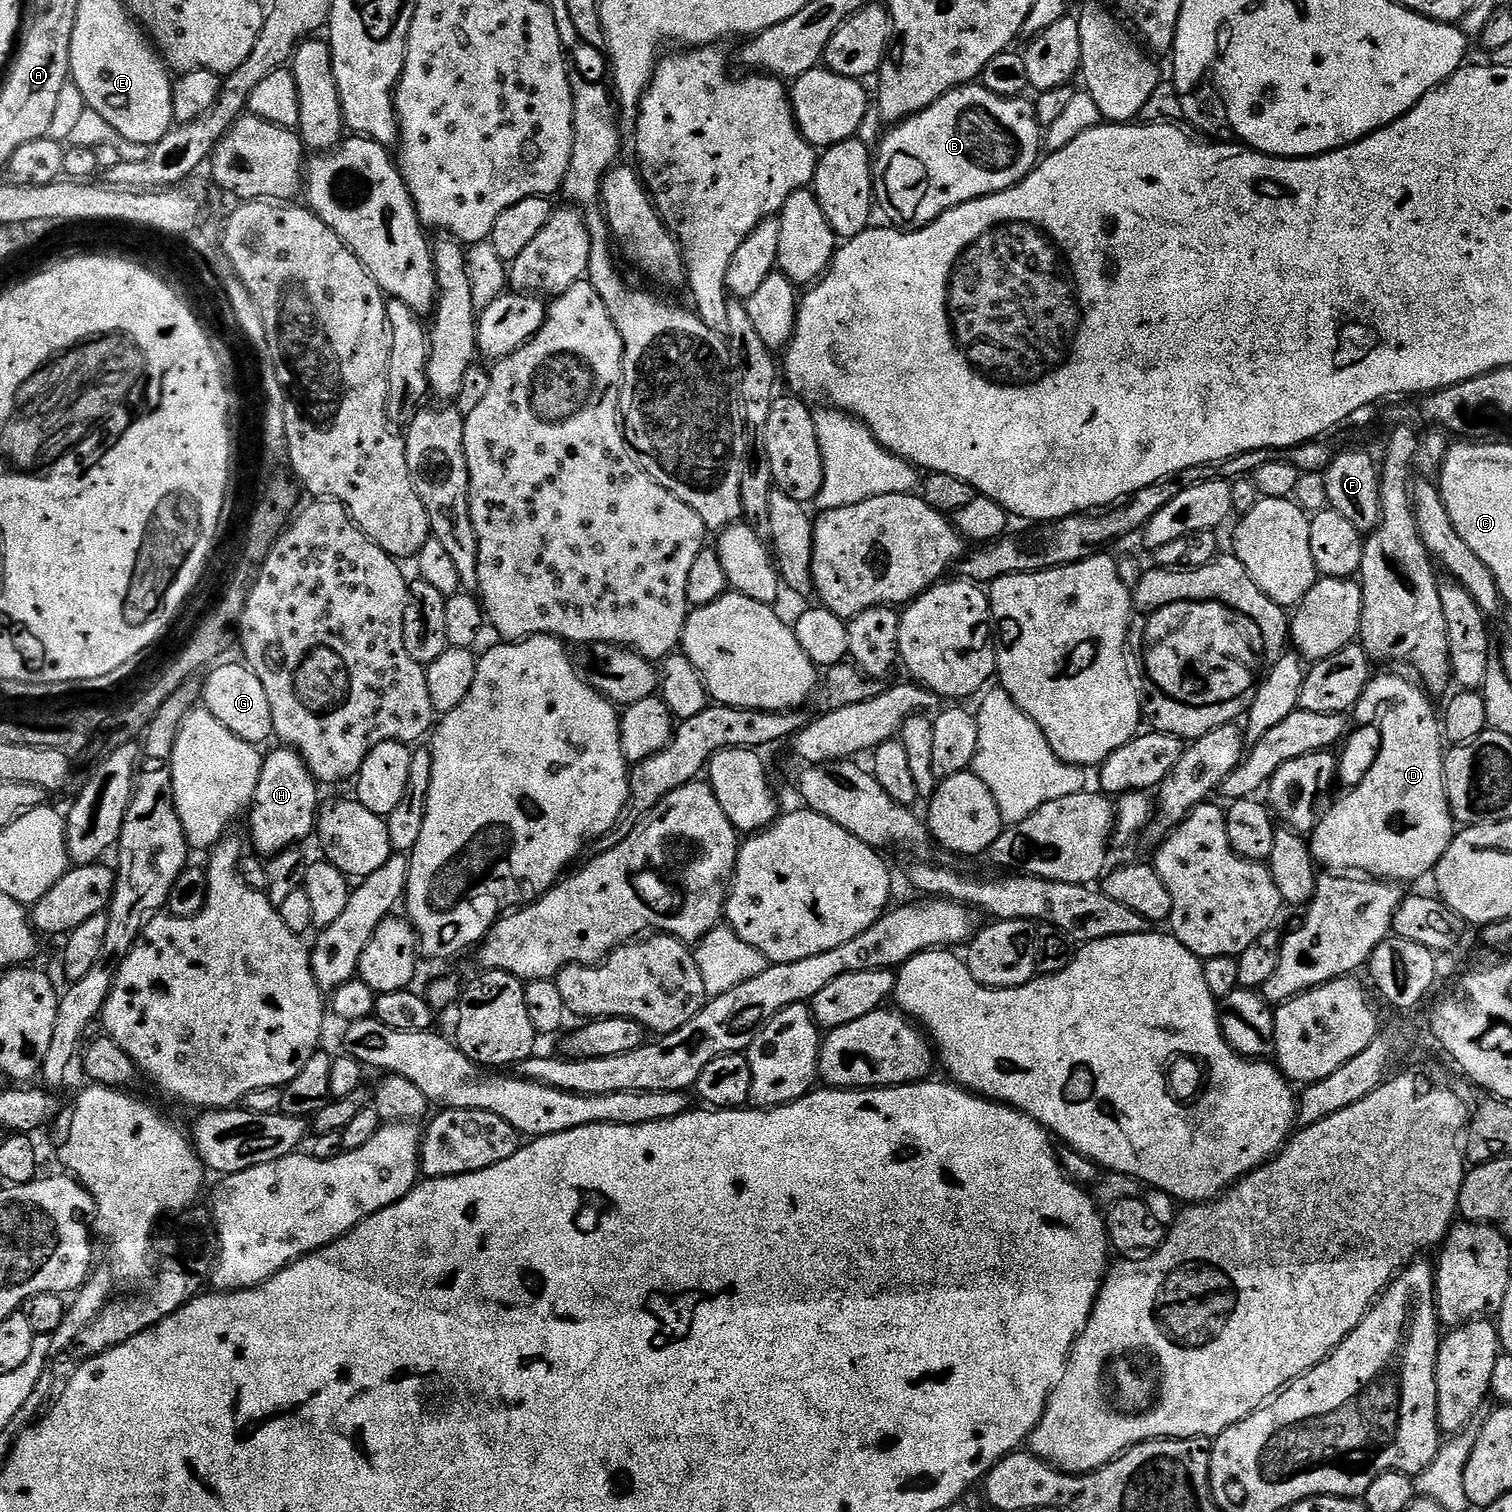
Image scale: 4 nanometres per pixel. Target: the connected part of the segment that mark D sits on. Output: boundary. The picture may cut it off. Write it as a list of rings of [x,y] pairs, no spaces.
[[[1376,674],[1356,703],[1355,723],[1376,725],[1381,732],[1381,750],[1361,784],[1345,791],[1345,796],[1325,816],[1323,813],[1317,819],[1310,833],[1312,858],[1317,865],[1324,867],[1325,864],[1328,867],[1325,869],[1340,874],[1363,874],[1377,880],[1401,882],[1416,880],[1427,872],[1429,875],[1442,854],[1446,854],[1454,835],[1454,821],[1444,785],[1446,744],[1442,739],[1442,720],[1438,708],[1432,705],[1433,697],[1419,683],[1416,684],[1411,684],[1404,676]]]

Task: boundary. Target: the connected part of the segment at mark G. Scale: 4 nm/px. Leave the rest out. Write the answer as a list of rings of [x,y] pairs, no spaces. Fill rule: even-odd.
[[[220,662],[207,673],[208,681],[202,684],[202,704],[207,708],[230,734],[238,734],[242,742],[264,746],[269,739],[273,739],[272,715],[270,714],[270,701],[266,698],[266,689],[254,674],[247,663],[224,664]]]

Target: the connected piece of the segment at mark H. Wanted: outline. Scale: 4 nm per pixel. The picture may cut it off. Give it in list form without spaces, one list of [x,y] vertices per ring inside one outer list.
[[[276,746],[260,762],[258,786],[247,813],[248,830],[252,834],[255,855],[261,858],[277,856],[288,848],[303,845],[303,840],[316,831],[322,807],[321,785],[310,774],[306,762],[292,748]]]

